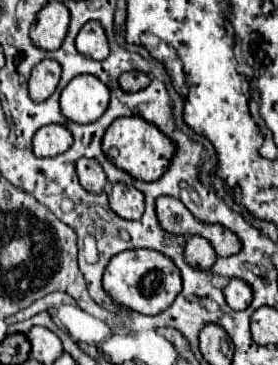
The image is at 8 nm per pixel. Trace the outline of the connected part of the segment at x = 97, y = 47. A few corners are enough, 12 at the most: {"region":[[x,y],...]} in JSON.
{"region":[[87,22],[77,34],[77,50],[93,60],[109,56],[99,22]]}

